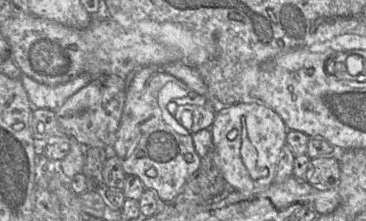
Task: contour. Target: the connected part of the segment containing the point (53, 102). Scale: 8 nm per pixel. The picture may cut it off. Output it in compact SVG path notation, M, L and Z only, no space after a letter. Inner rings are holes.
M26 74L20 80L28 94L33 108L48 108L56 110L81 88L92 81L88 74L79 74L66 83L47 85L36 81Z

